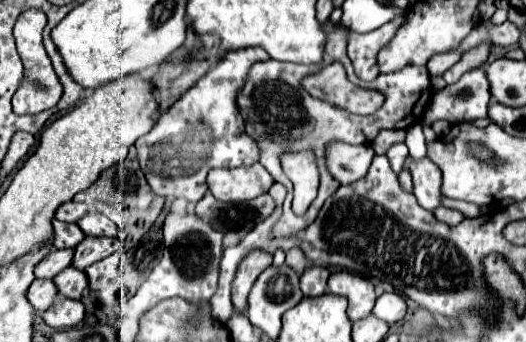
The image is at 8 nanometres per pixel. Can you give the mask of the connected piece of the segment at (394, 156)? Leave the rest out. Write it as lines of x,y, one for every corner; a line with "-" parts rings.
398,143
398,145
392,145
386,153
388,161
390,161
390,167
392,171
396,171
396,175
402,171
402,163
404,163
404,155
408,155
408,147
404,143

